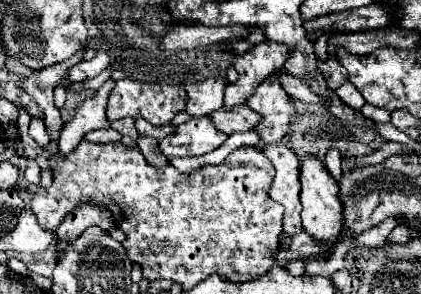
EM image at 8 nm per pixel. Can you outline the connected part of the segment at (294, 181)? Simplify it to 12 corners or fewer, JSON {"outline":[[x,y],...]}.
{"outline":[[284,144],[264,148],[276,174],[268,196],[284,206],[284,232],[300,222],[300,160]]}

